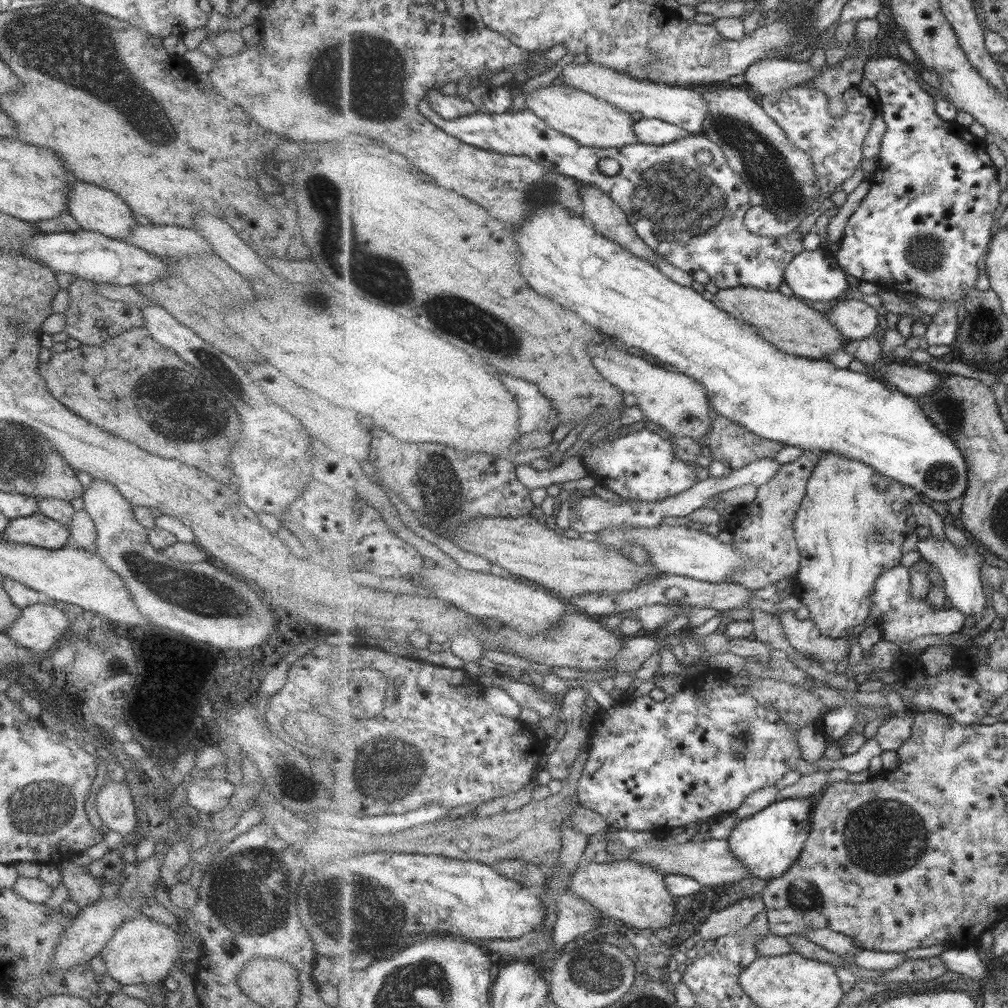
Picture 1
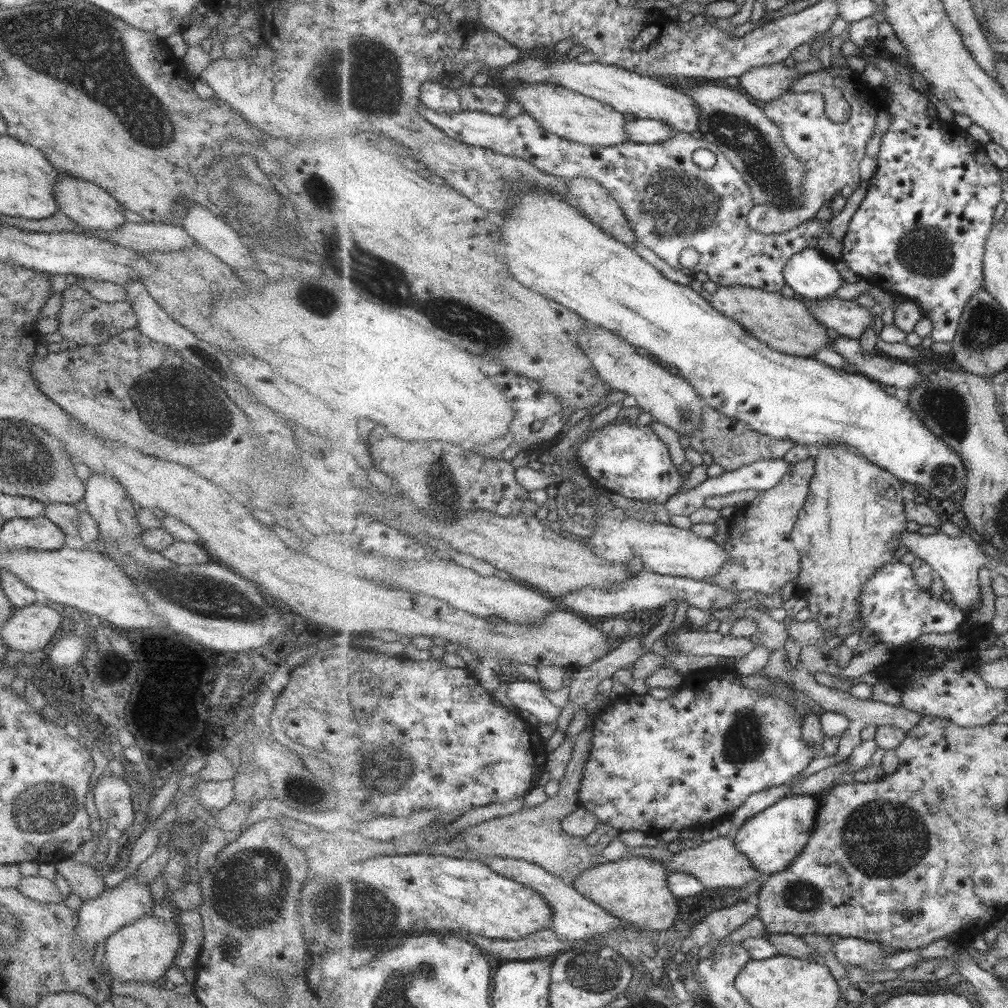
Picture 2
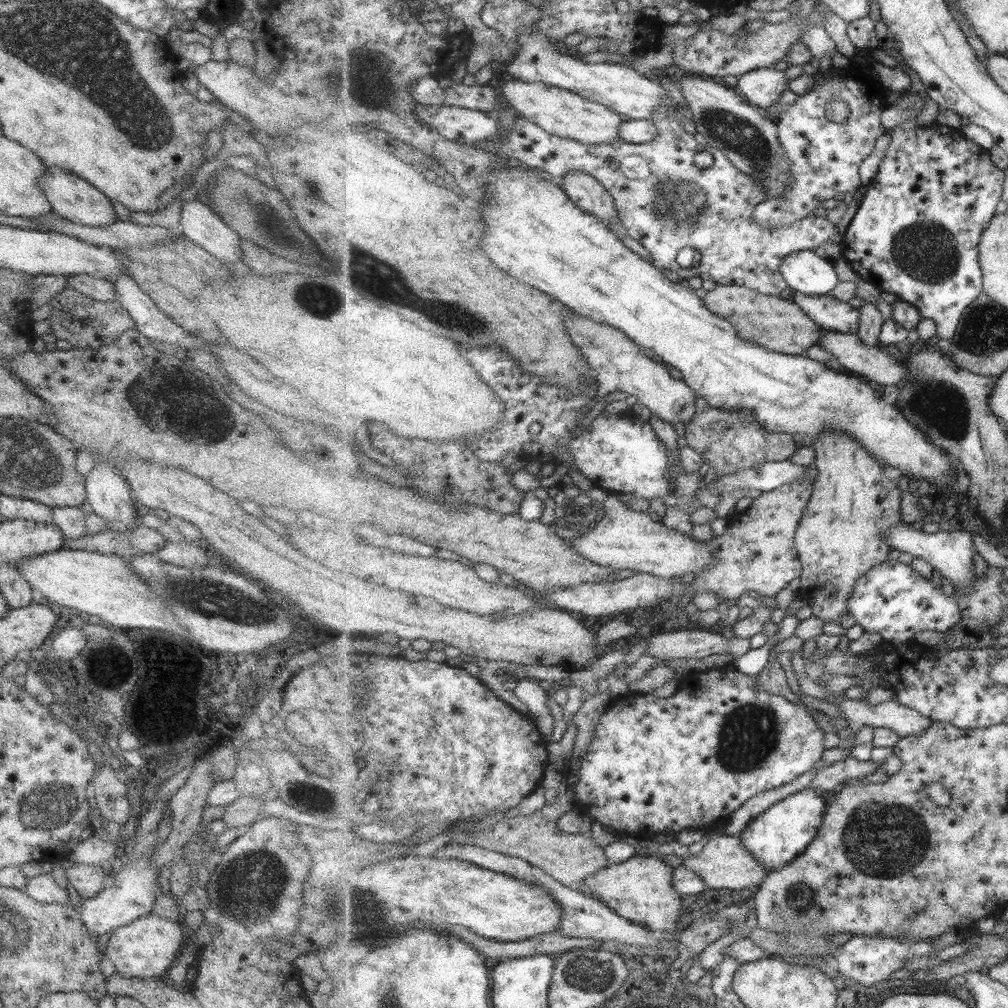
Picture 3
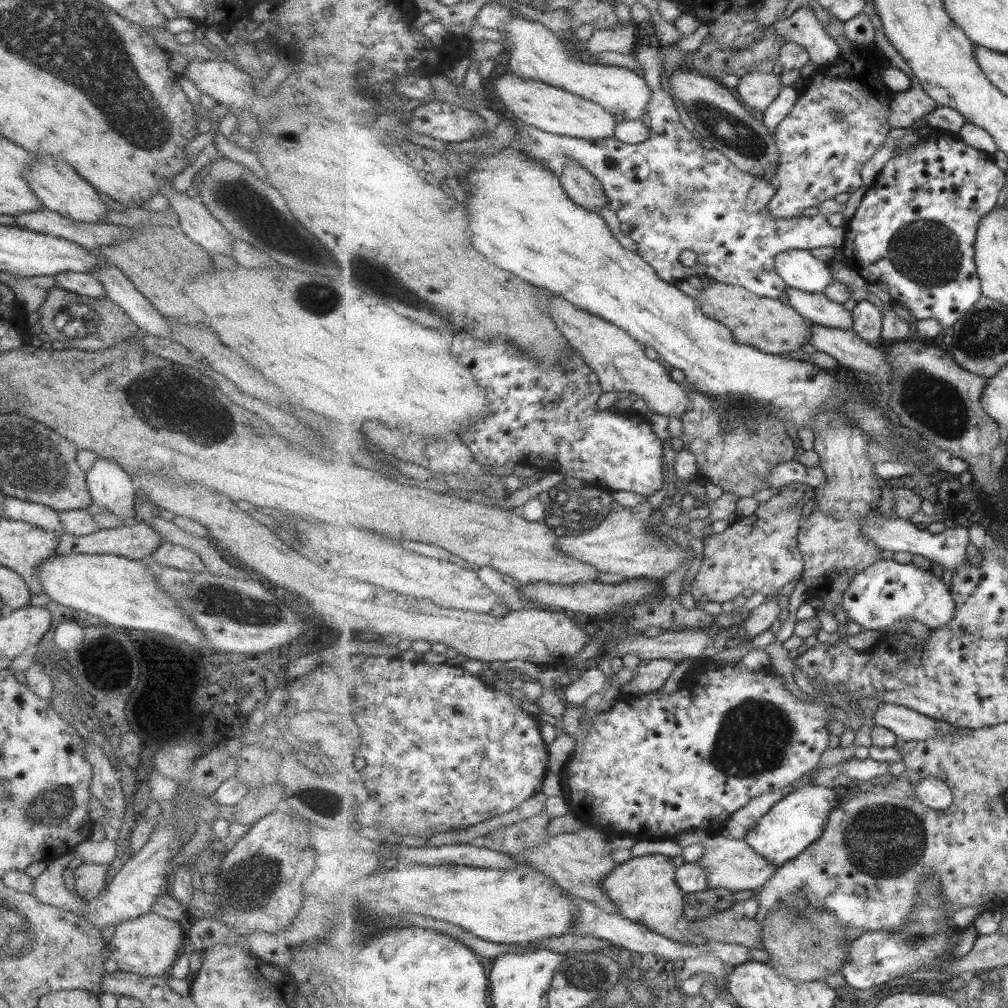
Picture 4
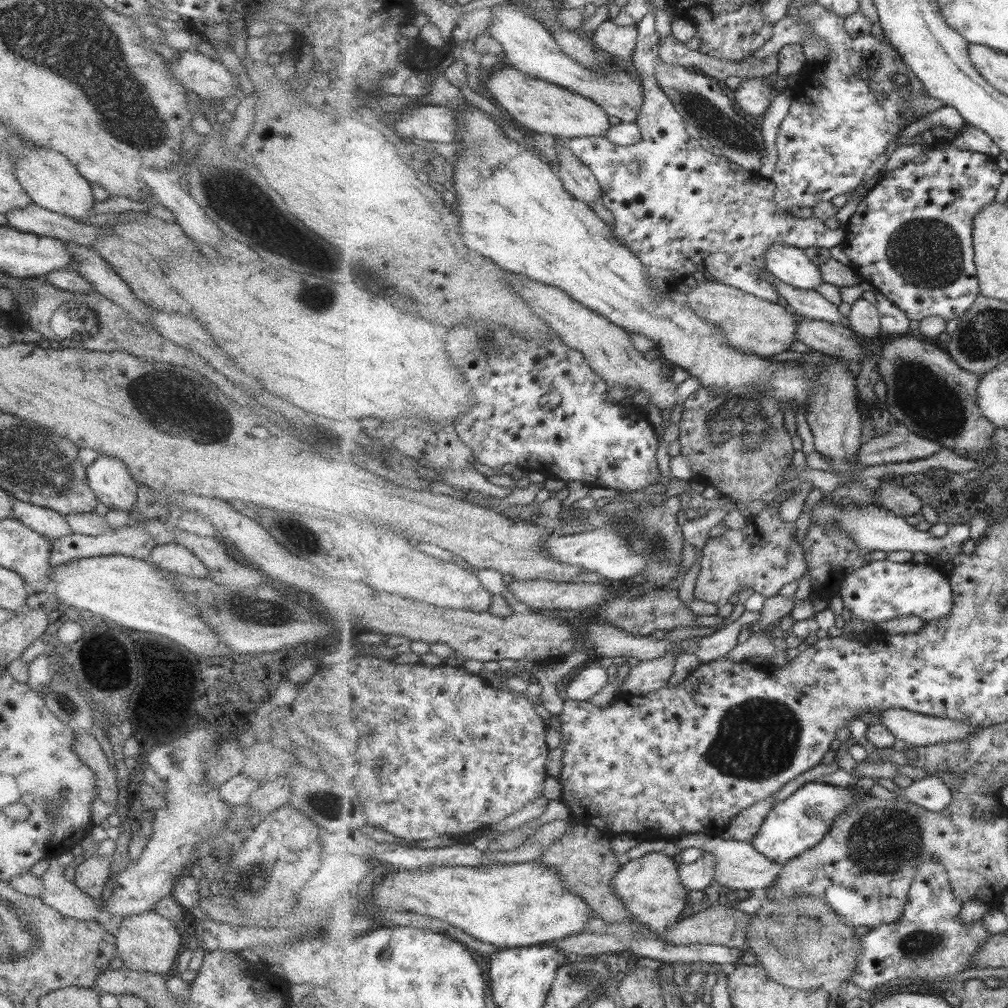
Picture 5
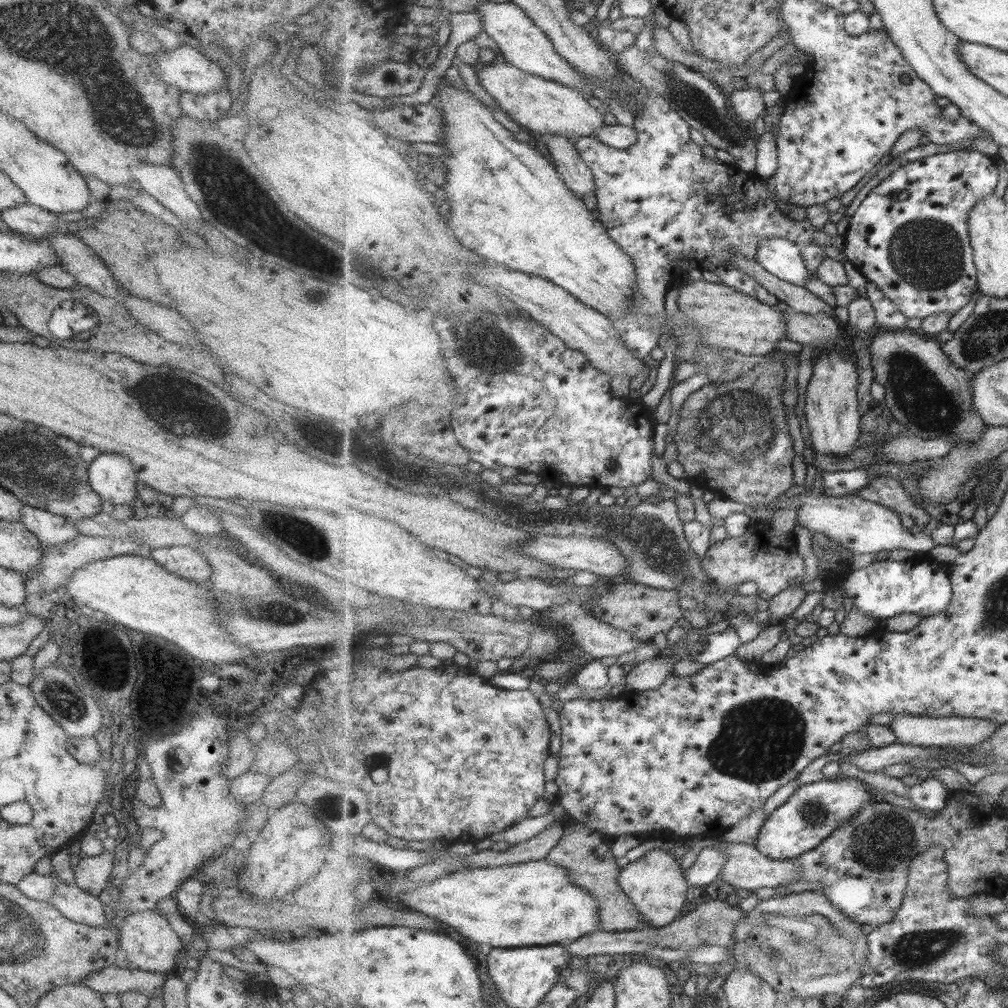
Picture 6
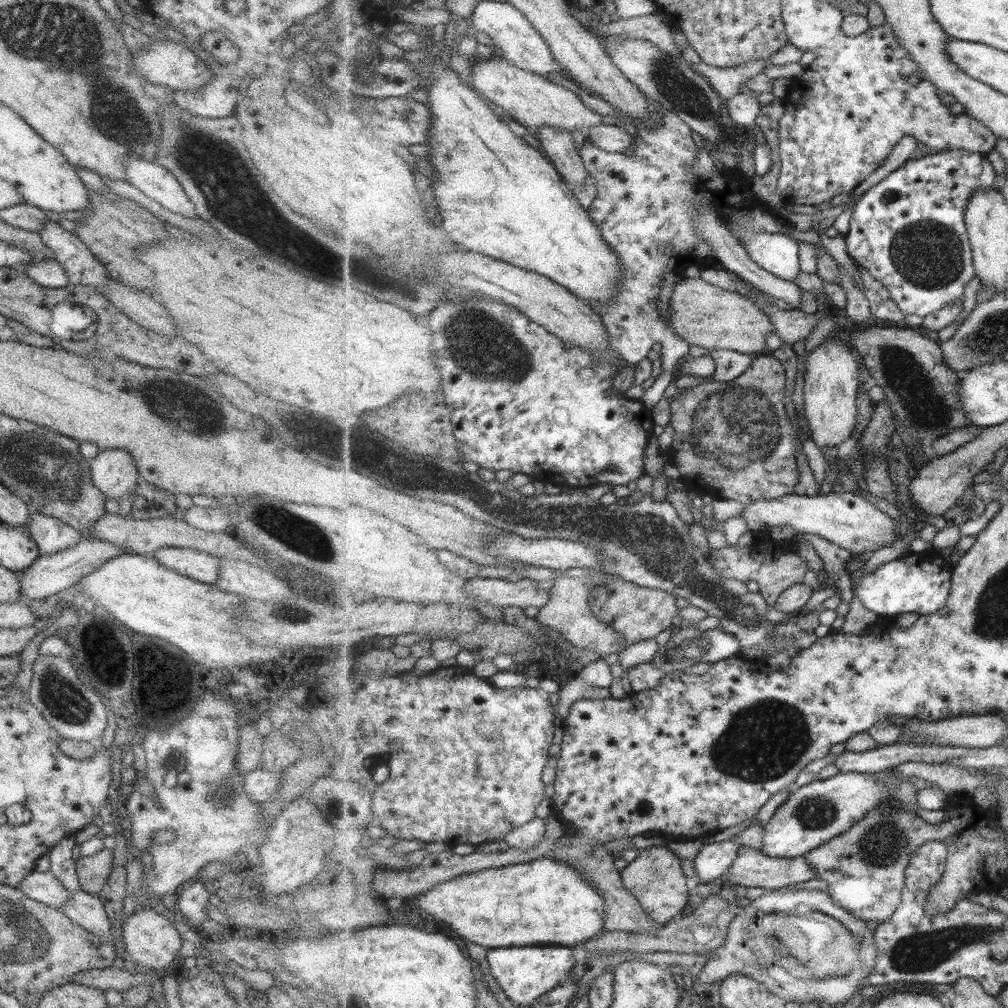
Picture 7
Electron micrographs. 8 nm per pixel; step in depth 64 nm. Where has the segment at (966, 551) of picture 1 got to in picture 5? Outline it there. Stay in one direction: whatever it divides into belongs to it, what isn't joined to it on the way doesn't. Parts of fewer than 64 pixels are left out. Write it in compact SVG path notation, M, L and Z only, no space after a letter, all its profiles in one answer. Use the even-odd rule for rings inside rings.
M822 499L812 506L812 523L821 523L821 525L829 525L829 527L837 527L839 531L843 531L843 535L853 537L853 541L857 543L858 548L868 548L868 550L881 550L881 552L899 552L899 550L907 550L907 552L941 552L941 562L943 564L951 562L947 560L946 554L957 554L961 552L961 546L971 539L970 524L957 524L949 528L947 534L941 538L935 538L929 532L919 532L915 530L915 526L907 524L904 517L896 515L889 509L880 507L879 505L869 505L862 507L848 507L847 505L838 505L833 501Z

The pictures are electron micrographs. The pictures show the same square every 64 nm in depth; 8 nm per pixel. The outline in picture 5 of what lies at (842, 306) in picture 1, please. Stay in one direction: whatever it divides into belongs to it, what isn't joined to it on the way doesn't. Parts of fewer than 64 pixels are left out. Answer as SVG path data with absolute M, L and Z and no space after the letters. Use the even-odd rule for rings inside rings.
M765 271L766 278L789 304L794 313L815 320L826 320L834 323L843 323L849 327L849 317L843 317L837 305L832 304L815 291L815 289L797 288L783 282L773 273Z

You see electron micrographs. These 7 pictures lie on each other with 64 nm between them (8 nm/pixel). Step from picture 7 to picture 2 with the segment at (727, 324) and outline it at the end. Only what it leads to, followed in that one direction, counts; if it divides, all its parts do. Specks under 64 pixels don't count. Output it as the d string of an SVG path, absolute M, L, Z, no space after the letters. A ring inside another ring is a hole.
M735 285L718 287L708 301L719 312L741 323L741 326L744 326L755 338L785 354L812 357L815 350L832 346L834 335L837 335L823 322L819 322L808 306L797 296L789 298L781 296L779 292Z

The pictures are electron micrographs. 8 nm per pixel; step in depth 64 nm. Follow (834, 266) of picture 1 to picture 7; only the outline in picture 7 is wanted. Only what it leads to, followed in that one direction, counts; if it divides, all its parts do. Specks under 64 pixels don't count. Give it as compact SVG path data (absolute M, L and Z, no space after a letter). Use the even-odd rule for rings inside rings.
M737 229L736 236L744 242L749 256L767 272L783 280L793 282L799 269L798 240L785 233L771 234L769 231Z

